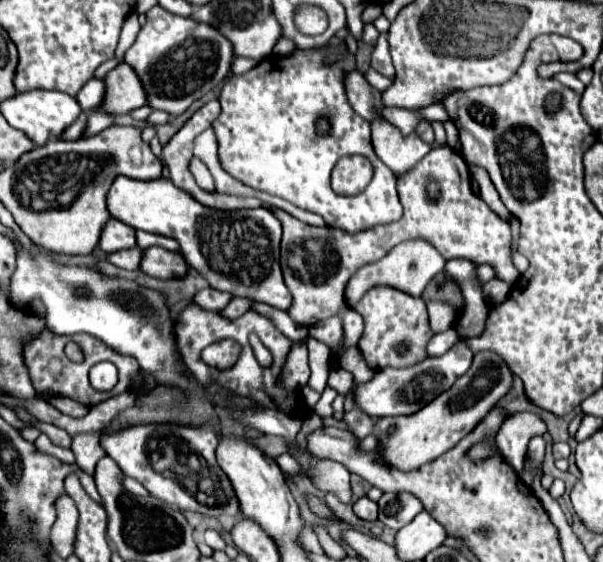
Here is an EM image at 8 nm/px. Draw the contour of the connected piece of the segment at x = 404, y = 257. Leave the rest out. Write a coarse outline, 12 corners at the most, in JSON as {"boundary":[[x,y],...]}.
{"boundary":[[402,241],[348,281],[354,305],[370,285],[420,297],[446,259],[428,241]]}

